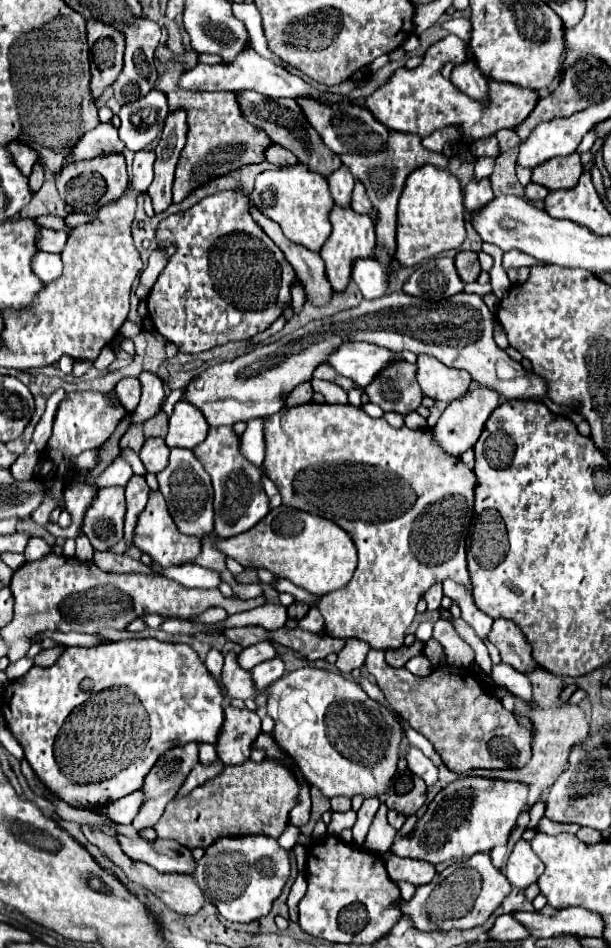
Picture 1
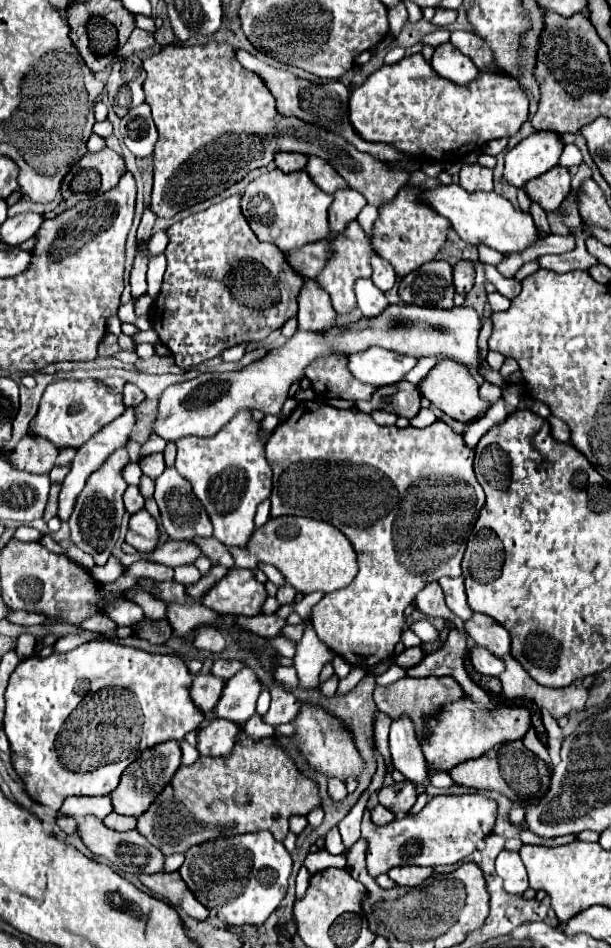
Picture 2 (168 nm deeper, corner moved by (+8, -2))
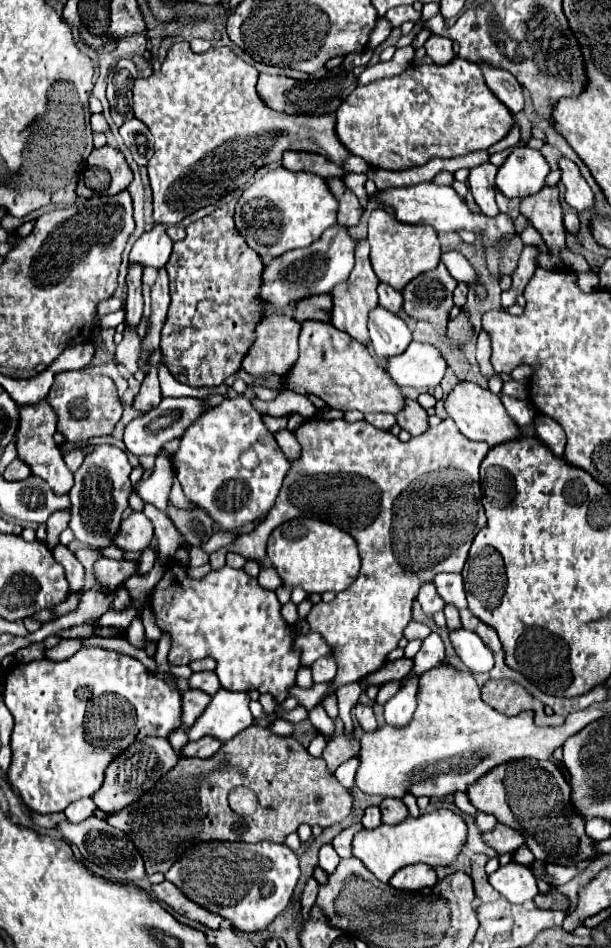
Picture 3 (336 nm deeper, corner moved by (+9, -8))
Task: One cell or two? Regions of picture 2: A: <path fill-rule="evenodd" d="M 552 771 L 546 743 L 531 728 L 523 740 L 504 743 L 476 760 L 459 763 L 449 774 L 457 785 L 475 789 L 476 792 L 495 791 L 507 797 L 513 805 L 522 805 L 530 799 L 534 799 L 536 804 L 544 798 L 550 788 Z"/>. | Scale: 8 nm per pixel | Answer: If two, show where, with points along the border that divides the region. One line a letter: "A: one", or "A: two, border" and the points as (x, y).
A: two, border (523, 740), (525, 746), (550, 766)

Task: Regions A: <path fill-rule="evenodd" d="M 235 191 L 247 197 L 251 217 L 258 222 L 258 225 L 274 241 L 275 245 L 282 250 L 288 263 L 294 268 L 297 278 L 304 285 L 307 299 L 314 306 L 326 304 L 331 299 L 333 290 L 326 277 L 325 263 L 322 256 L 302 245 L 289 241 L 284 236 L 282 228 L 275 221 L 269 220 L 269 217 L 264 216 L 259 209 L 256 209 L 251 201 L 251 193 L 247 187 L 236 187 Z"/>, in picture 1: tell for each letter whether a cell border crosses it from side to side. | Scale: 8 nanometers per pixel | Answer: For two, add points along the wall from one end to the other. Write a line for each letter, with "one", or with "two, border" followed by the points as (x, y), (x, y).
A: one

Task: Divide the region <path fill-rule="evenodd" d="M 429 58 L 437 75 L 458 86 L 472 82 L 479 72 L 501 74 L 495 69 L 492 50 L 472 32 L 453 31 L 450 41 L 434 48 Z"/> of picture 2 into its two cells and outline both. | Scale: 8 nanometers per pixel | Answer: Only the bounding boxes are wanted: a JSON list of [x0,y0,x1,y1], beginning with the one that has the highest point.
[[449,30,501,74],[429,42,479,86]]

